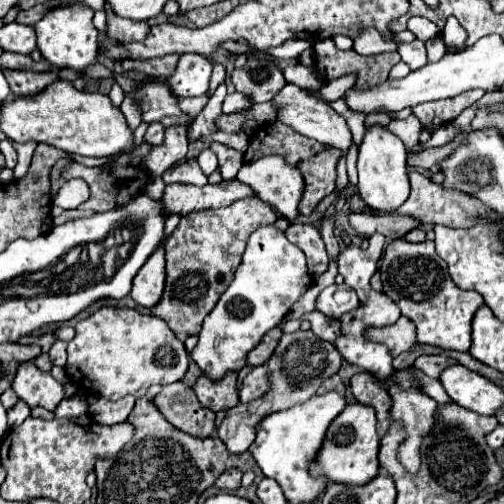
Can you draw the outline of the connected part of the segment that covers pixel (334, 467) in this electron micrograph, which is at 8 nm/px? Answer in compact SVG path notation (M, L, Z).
M351 403L343 409L343 413L331 423L325 443L311 463L311 475L329 477L329 483L351 483L351 485L365 485L369 483L379 471L379 435L377 435L377 419L375 409Z

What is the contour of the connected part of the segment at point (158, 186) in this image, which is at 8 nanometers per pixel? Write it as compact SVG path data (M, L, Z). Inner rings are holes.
M155 177L149 185L147 185L147 195L151 197L151 199L159 199L161 195L163 195L163 189L165 189L165 181L161 179L161 177Z

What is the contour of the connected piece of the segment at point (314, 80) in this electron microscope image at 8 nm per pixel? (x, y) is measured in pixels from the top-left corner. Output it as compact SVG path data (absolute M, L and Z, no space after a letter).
M291 61L285 65L283 75L289 83L297 85L297 87L307 87L307 89L321 89L323 87L323 79L319 79L317 71L311 67L305 67L301 61Z

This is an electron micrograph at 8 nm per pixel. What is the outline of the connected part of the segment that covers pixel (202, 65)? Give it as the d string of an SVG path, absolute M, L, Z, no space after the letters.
M185 53L179 57L177 69L171 77L167 77L167 83L171 87L171 93L177 99L205 95L209 89L209 77L211 77L211 61L197 53Z

